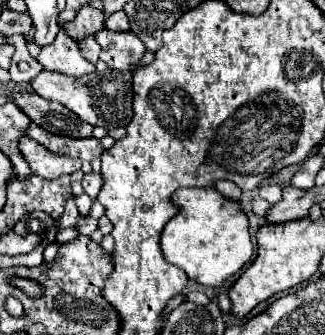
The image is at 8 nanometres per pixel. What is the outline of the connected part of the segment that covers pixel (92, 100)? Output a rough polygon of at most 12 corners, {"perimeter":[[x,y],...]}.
{"perimeter":[[41,72],[35,94],[91,126],[119,128],[133,116],[133,74],[71,78]]}

